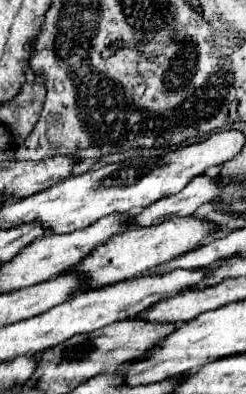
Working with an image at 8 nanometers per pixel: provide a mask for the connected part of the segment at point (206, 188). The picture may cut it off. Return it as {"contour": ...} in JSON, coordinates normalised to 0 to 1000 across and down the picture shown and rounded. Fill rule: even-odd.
{"contour":[[[813,444],[789,459],[772,459],[732,490],[699,500],[667,500],[610,525],[577,530],[561,546],[520,561],[520,571],[545,576],[602,576],[602,571],[642,571],[650,561],[675,561],[683,551],[764,551],[780,546],[813,520],[854,515],[894,485],[886,449],[837,449]]]}

